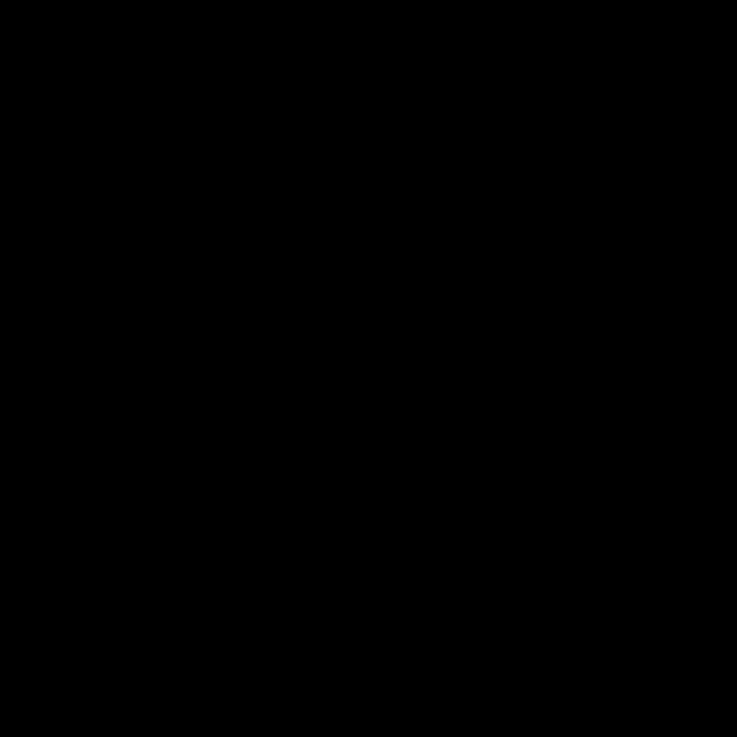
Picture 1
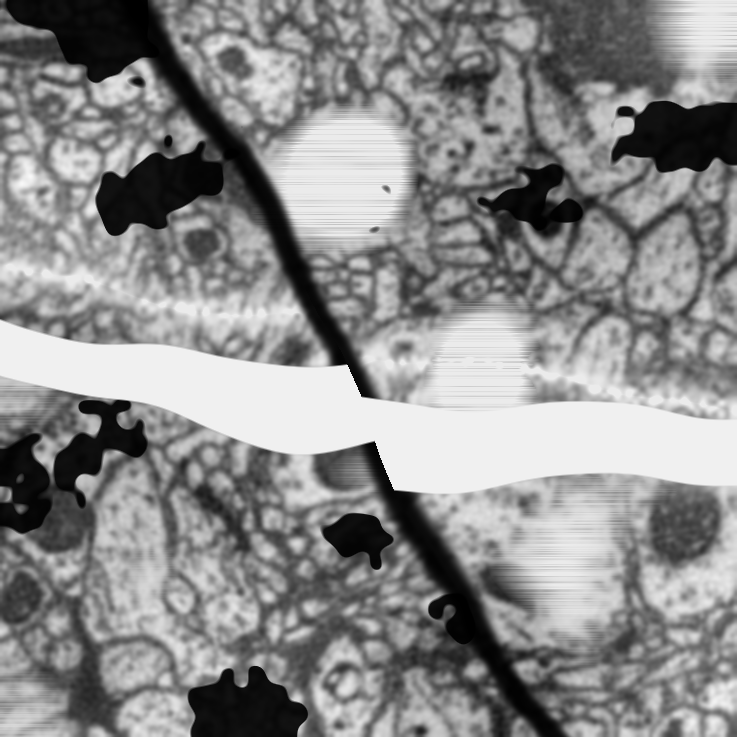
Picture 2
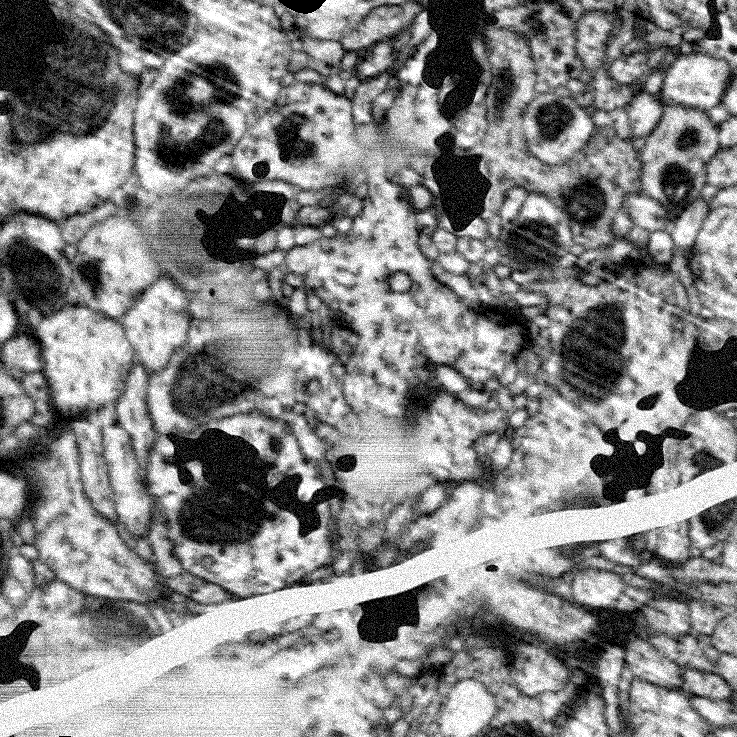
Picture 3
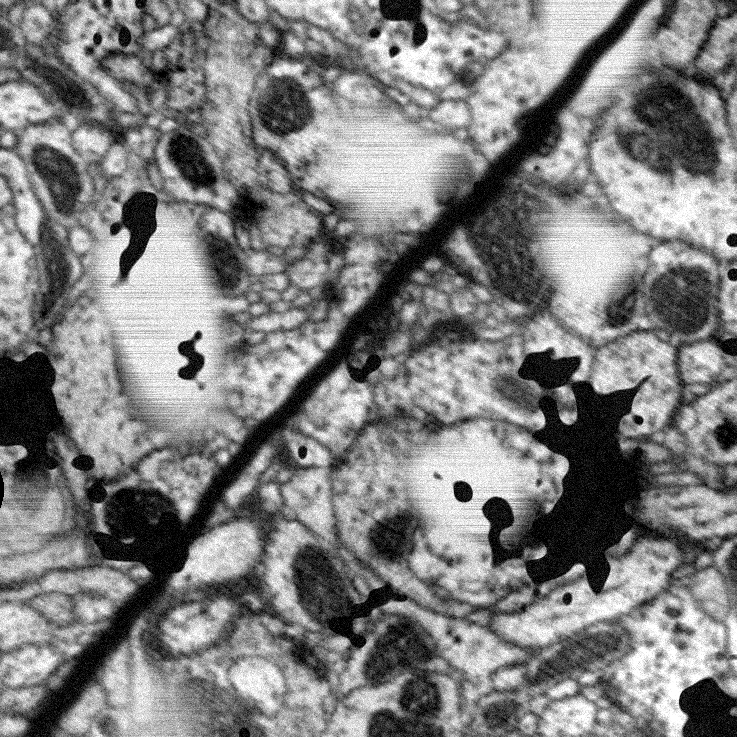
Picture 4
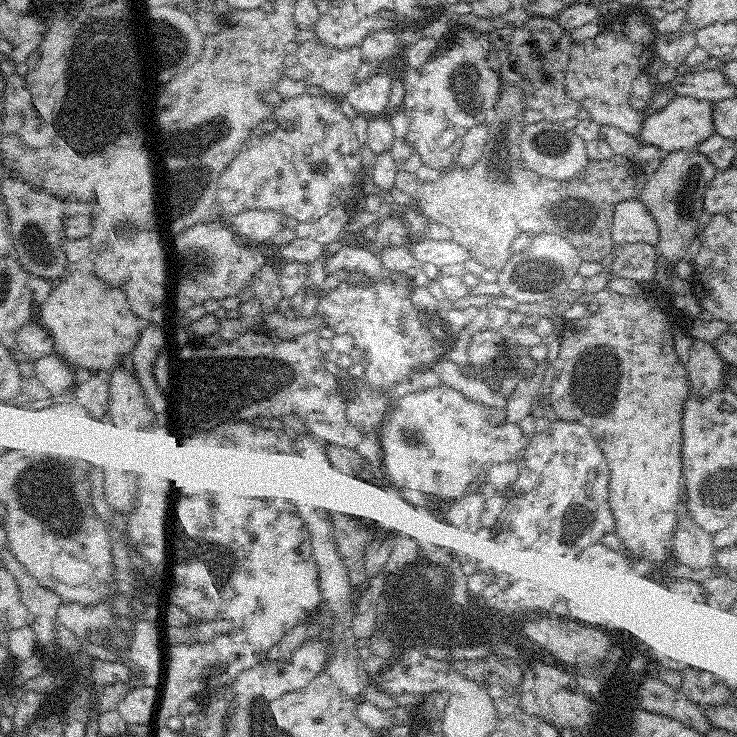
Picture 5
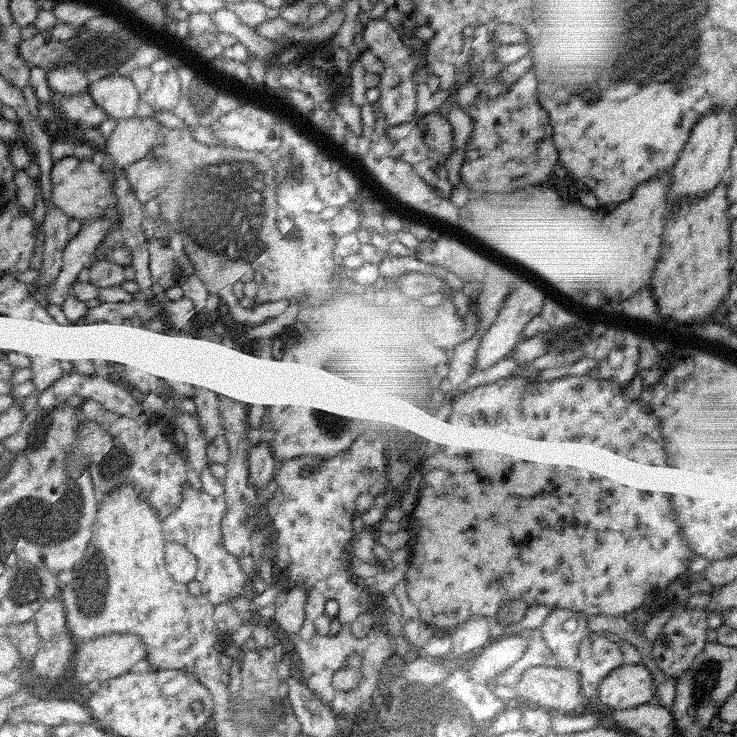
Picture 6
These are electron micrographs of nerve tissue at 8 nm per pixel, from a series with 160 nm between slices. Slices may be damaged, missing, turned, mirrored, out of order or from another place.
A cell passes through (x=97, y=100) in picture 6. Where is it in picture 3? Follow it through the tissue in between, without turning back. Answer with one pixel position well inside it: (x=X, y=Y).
(x=696, y=79)

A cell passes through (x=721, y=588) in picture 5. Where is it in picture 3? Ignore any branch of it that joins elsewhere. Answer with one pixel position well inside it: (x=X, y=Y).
(x=703, y=615)

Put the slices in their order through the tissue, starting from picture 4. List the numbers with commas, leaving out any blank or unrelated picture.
4, 3, 5, 2, 6

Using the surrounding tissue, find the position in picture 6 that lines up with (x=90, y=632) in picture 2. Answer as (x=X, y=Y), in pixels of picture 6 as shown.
(x=82, y=616)

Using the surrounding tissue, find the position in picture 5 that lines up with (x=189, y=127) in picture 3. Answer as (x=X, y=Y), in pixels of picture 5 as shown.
(x=181, y=154)

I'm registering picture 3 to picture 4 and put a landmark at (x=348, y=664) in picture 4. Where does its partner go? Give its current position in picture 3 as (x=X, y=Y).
(x=376, y=687)

